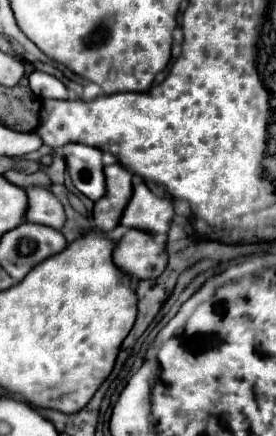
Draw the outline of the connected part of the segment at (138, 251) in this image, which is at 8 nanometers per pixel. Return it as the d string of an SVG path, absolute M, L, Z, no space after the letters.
M130 229L114 249L114 263L138 279L156 279L168 265L168 253L154 239L152 233Z

